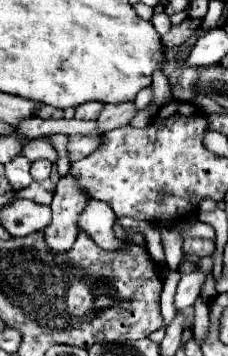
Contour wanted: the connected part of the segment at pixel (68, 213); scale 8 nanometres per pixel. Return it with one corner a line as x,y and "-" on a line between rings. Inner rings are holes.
66,175
58,181
56,185
56,193
54,193
54,201
52,201
52,225
48,225
42,233
48,245
48,251
52,255
60,255
64,251
70,251
76,235
78,235
78,227
76,221
80,217
80,213
86,207
84,195
80,195
80,191
76,191
76,179
72,179
72,175

